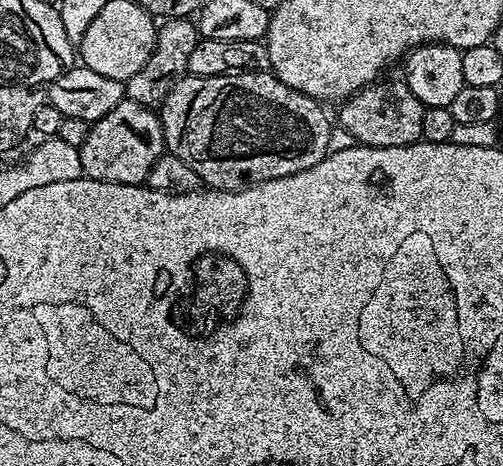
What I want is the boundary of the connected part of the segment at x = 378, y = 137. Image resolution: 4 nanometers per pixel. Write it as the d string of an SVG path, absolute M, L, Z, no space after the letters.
M377 80L363 86L351 98L346 98L339 103L339 126L346 128L346 132L350 132L350 136L354 136L356 143L362 146L394 148L421 141L422 116L426 107L420 103L418 96L414 96L414 92L410 92L407 82L384 81Z

